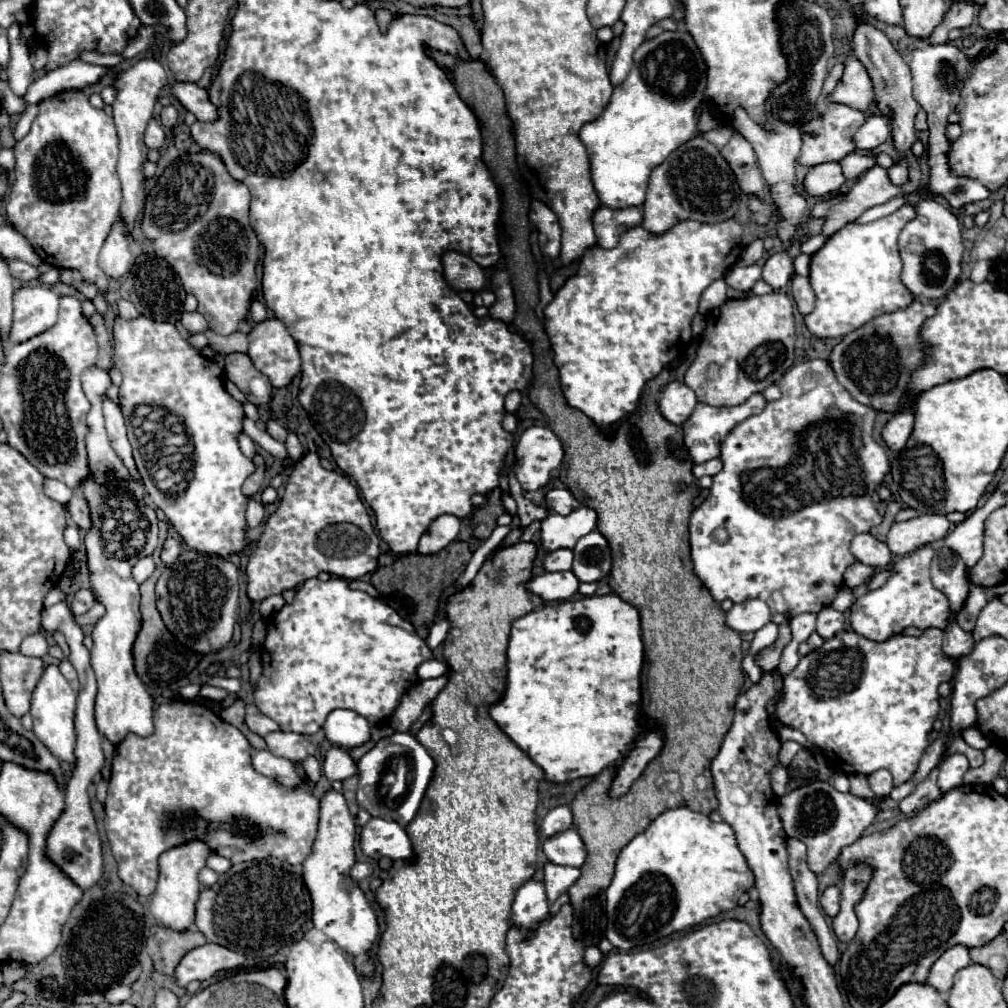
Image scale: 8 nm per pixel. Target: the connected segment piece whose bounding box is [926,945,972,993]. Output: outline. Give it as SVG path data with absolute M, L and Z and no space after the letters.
M954 945L950 949L946 949L938 959L936 963L930 967L930 973L928 973L928 983L932 987L936 987L938 991L942 993L948 993L950 987L952 987L952 977L958 969L970 965L970 955L968 955L968 947L966 945Z

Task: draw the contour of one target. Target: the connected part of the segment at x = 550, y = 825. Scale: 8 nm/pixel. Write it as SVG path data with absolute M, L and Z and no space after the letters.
M554 807L542 821L540 831L544 837L554 837L572 827L572 811L570 807Z

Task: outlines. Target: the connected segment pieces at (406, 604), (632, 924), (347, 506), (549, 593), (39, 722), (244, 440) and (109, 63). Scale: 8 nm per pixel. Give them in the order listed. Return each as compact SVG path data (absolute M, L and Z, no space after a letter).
M448 545L446 549L434 555L420 555L420 553L400 555L392 565L380 567L372 573L372 585L378 587L380 593L386 597L386 601L404 619L408 619L414 625L416 633L422 639L426 639L434 623L434 613L436 613L438 597L442 589L448 583L454 583L464 573L470 557L472 557L472 551L468 549L468 545Z
M688 807L668 809L654 819L644 833L636 835L618 855L616 875L606 891L606 937L622 951L644 949L652 941L668 937L674 931L686 931L706 919L732 911L738 905L740 895L750 887L754 887L754 873L750 871L746 857L738 847L734 829L728 823L714 823L708 815L696 813Z
M310 451L296 461L278 509L266 521L264 533L246 567L246 593L252 601L262 601L320 573L360 579L376 569L378 555L380 537L370 523L358 489L344 475L326 471L320 465L318 453Z
M572 571L544 573L528 581L528 589L534 595L542 597L544 601L566 601L576 595L578 587L580 587L580 581Z
M46 665L36 689L32 691L30 715L34 719L34 733L50 749L54 757L68 763L74 763L74 743L76 743L74 709L76 709L76 693L68 685L66 677L58 671L58 665Z
M244 431L238 435L238 445L240 445L240 451L242 451L246 457L250 457L250 459L254 457L254 449L256 449L256 447L254 447L254 441L252 441Z
M90 51L81 52L79 58L88 63L112 68L120 65L124 60L124 58L121 55L99 54Z

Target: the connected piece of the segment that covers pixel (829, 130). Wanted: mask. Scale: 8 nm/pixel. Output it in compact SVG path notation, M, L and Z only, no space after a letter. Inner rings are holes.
M832 103L826 111L824 117L814 117L810 123L806 123L802 127L802 153L798 157L798 163L806 165L806 167L812 167L812 165L818 165L818 163L826 163L826 161L840 161L842 157L846 157L848 153L856 151L854 147L854 137L852 137L852 131L856 127L860 127L864 123L866 115L862 111L856 111L848 105L840 105L840 103Z

